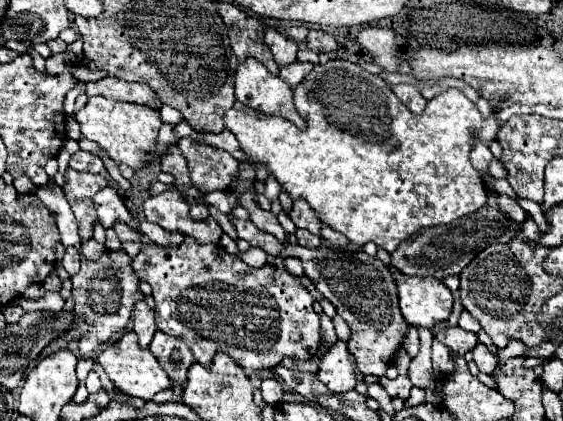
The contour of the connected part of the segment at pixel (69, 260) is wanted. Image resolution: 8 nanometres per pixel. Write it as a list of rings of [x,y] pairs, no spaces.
[[[67,247],[67,251],[65,251],[65,257],[63,257],[61,265],[65,267],[65,271],[67,271],[71,277],[73,277],[75,273],[79,273],[79,253],[77,253],[77,249],[73,249],[73,247]]]

